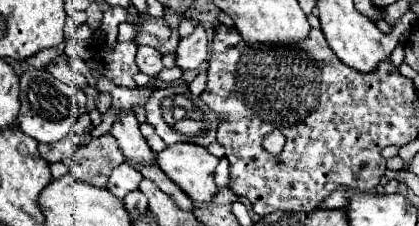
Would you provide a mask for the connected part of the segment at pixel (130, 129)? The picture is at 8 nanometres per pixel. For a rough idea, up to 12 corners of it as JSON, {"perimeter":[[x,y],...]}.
{"perimeter":[[122,113],[110,133],[128,163],[156,163],[134,113]]}

